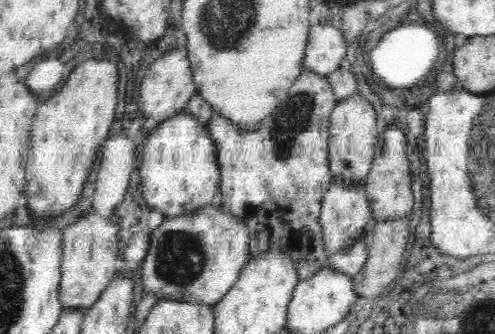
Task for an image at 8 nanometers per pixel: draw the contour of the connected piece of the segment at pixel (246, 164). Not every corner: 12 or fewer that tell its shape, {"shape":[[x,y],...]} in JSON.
{"shape":[[303,70],[260,124],[218,114],[223,213],[250,258],[327,266],[326,76]]}

